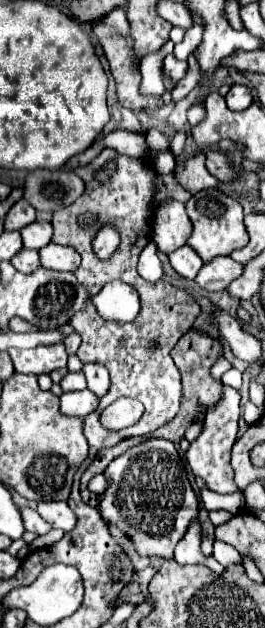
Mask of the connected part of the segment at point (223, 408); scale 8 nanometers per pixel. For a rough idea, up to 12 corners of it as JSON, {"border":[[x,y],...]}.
{"border":[[223,386],[187,462],[219,494],[235,492],[231,448],[239,392]]}

